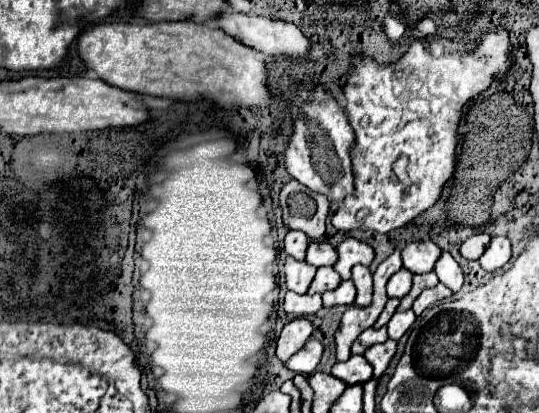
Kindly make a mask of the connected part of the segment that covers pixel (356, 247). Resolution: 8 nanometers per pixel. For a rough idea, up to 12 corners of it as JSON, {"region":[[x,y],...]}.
{"region":[[355,238],[337,244],[335,270],[351,278],[355,264],[369,266],[373,248]]}

